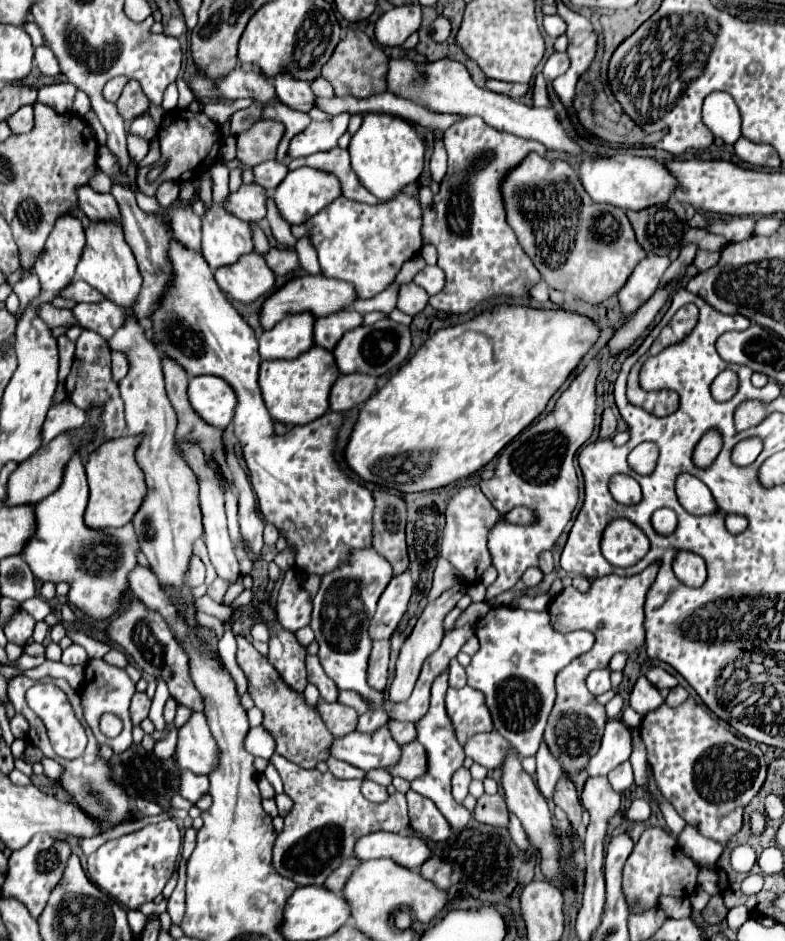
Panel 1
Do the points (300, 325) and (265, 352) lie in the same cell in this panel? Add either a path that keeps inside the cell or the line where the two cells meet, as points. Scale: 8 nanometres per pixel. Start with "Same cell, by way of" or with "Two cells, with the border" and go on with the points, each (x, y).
Same cell, by way of (276, 344)

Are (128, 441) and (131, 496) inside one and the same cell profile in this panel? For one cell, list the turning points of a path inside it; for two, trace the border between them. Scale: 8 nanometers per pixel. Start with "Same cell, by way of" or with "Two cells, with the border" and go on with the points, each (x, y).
Same cell, by way of (129, 469)

